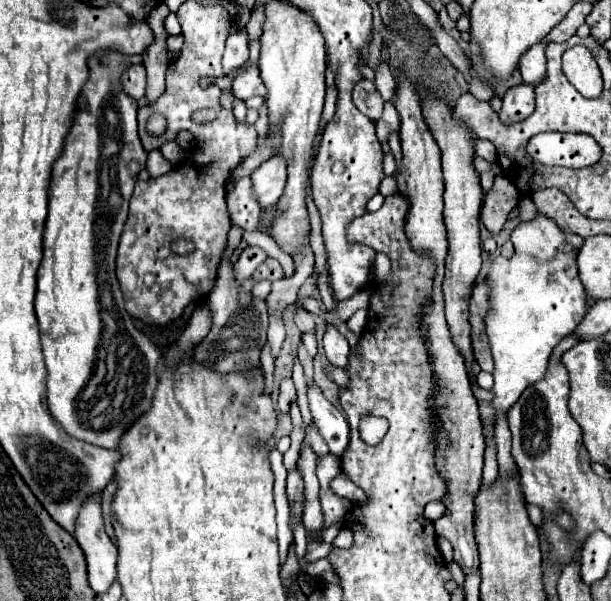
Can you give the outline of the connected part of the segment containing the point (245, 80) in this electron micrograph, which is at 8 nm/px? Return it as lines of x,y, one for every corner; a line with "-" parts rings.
260,40
249,43
249,62
242,74
238,74
232,82
232,94
240,100
248,100
252,96
266,96
266,88
260,80
258,60
260,55

